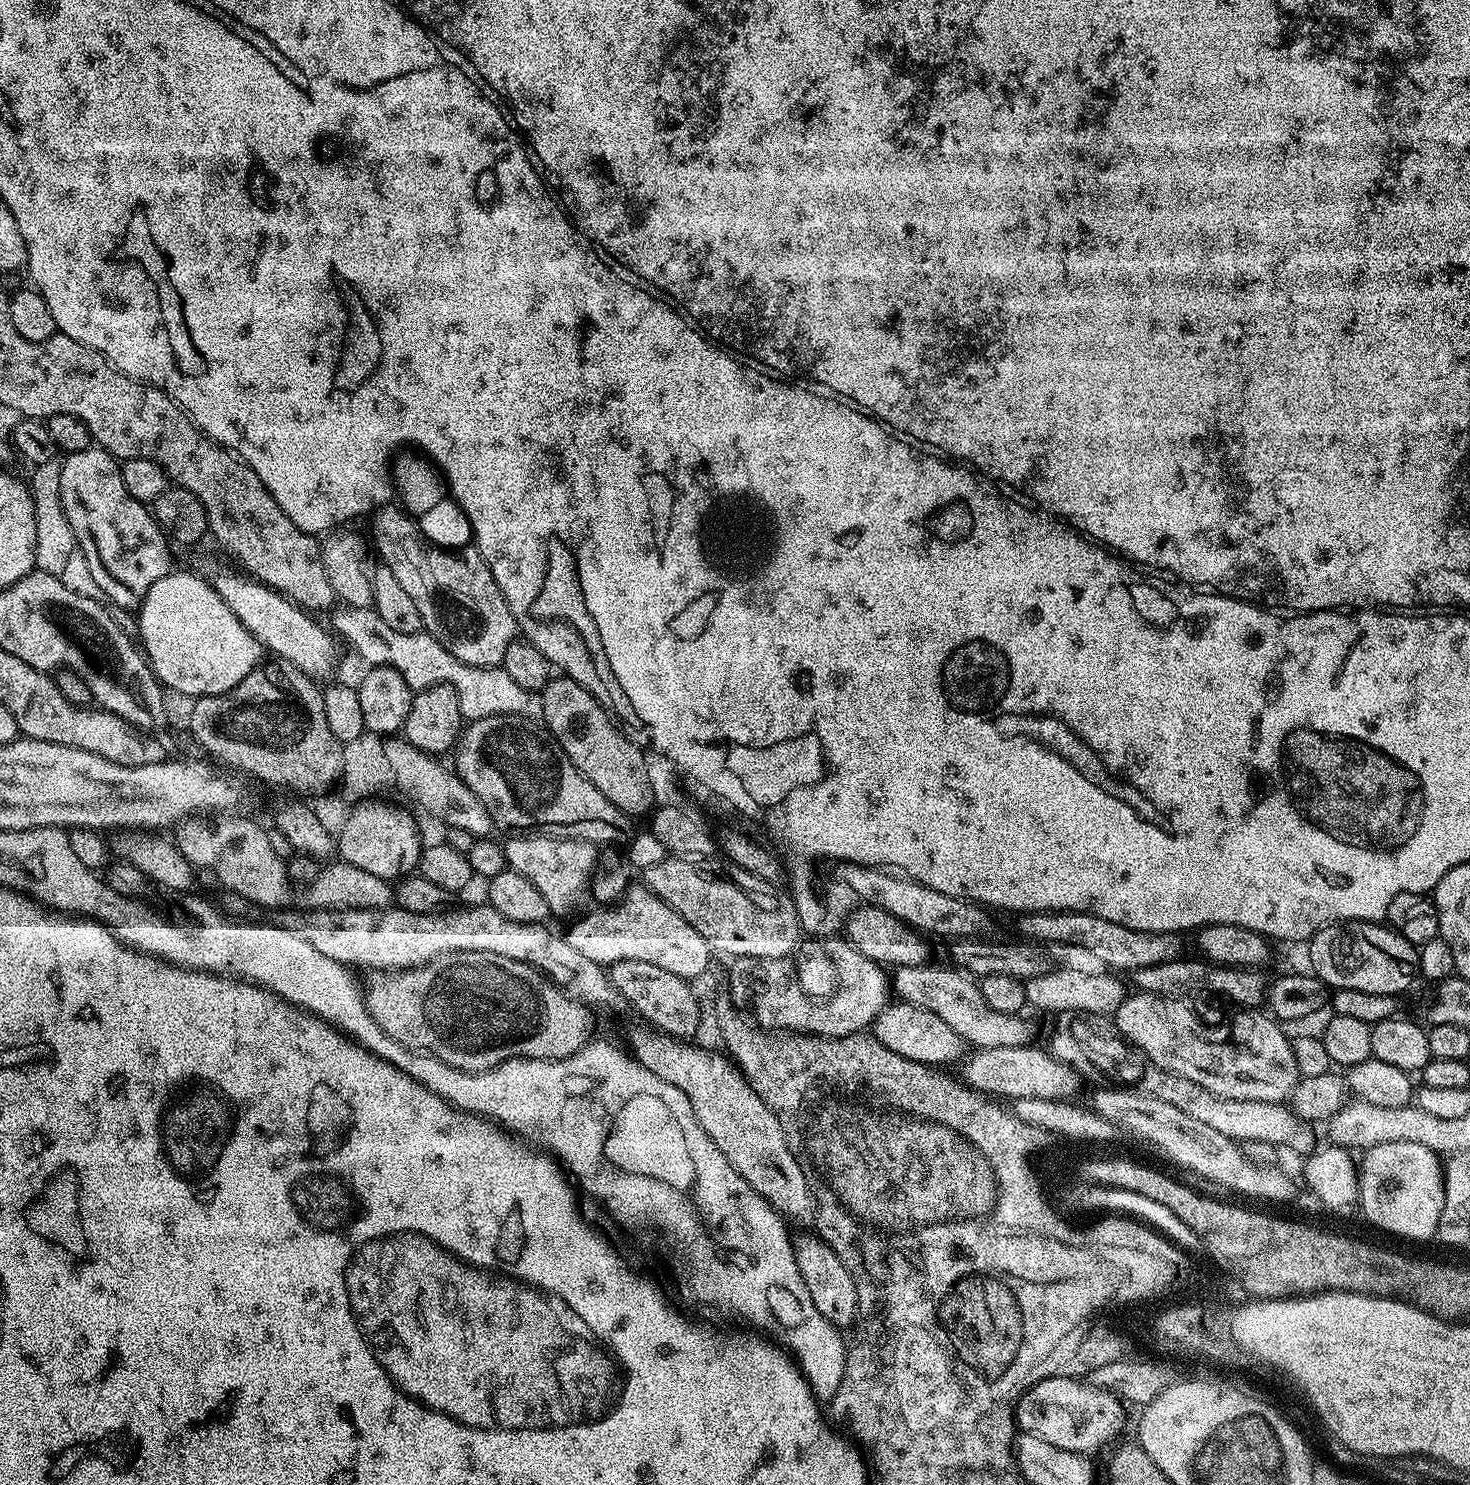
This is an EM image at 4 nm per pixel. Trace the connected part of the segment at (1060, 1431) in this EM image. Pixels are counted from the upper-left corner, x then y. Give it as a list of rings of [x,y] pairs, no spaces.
[[[1051,1376],[1029,1388],[1016,1404],[1016,1422],[1025,1436],[1037,1436],[1050,1446],[1093,1454],[1124,1428],[1125,1405],[1115,1392],[1096,1388],[1071,1376]]]

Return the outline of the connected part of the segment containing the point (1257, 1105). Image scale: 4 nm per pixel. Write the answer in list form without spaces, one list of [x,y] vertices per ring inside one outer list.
[[[1153,1064],[1146,1066],[1144,1076],[1137,1083],[1136,1090],[1141,1094],[1169,1102],[1234,1141],[1258,1140],[1277,1146],[1288,1146],[1292,1143],[1290,1122],[1287,1122],[1286,1118],[1291,1119],[1294,1113],[1285,1103],[1253,1102],[1246,1099],[1223,1100],[1220,1096],[1212,1094],[1210,1090],[1206,1090],[1204,1086],[1199,1086],[1188,1078],[1182,1078]]]

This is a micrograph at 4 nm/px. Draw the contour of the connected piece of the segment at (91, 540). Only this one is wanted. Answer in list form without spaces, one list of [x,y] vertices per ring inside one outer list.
[[[93,446],[86,450],[69,452],[63,457],[63,462],[59,506],[59,511],[64,512],[63,523],[68,524],[70,530],[74,530],[77,549],[85,556],[90,573],[104,591],[103,599],[108,602],[113,600],[117,609],[139,609],[150,586],[154,586],[154,582],[173,571],[173,549],[168,537],[152,517],[151,507],[138,502],[138,498],[130,498],[130,490],[126,490],[126,482],[122,482],[120,464],[107,450]]]

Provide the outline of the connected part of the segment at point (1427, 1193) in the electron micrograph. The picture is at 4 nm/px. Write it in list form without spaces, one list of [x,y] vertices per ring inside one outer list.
[[[1382,1142],[1363,1153],[1364,1161],[1358,1164],[1360,1178],[1360,1199],[1358,1208],[1376,1228],[1384,1232],[1393,1232],[1396,1236],[1405,1236],[1408,1240],[1432,1240],[1444,1205],[1444,1174],[1442,1160],[1437,1153],[1431,1152],[1418,1142]]]

